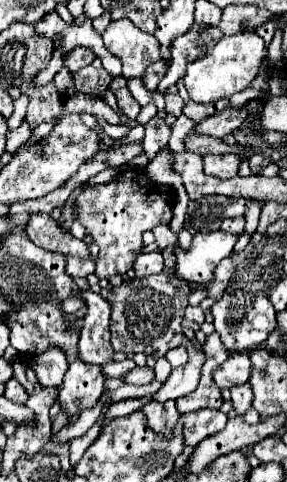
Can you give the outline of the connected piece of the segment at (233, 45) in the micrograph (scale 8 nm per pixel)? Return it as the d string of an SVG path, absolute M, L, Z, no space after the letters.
M256 32L226 36L224 40L220 40L214 46L214 50L210 54L188 64L186 76L184 76L184 86L190 94L190 100L212 102L218 98L226 98L234 92L246 90L258 78L264 58L266 58L266 44Z

